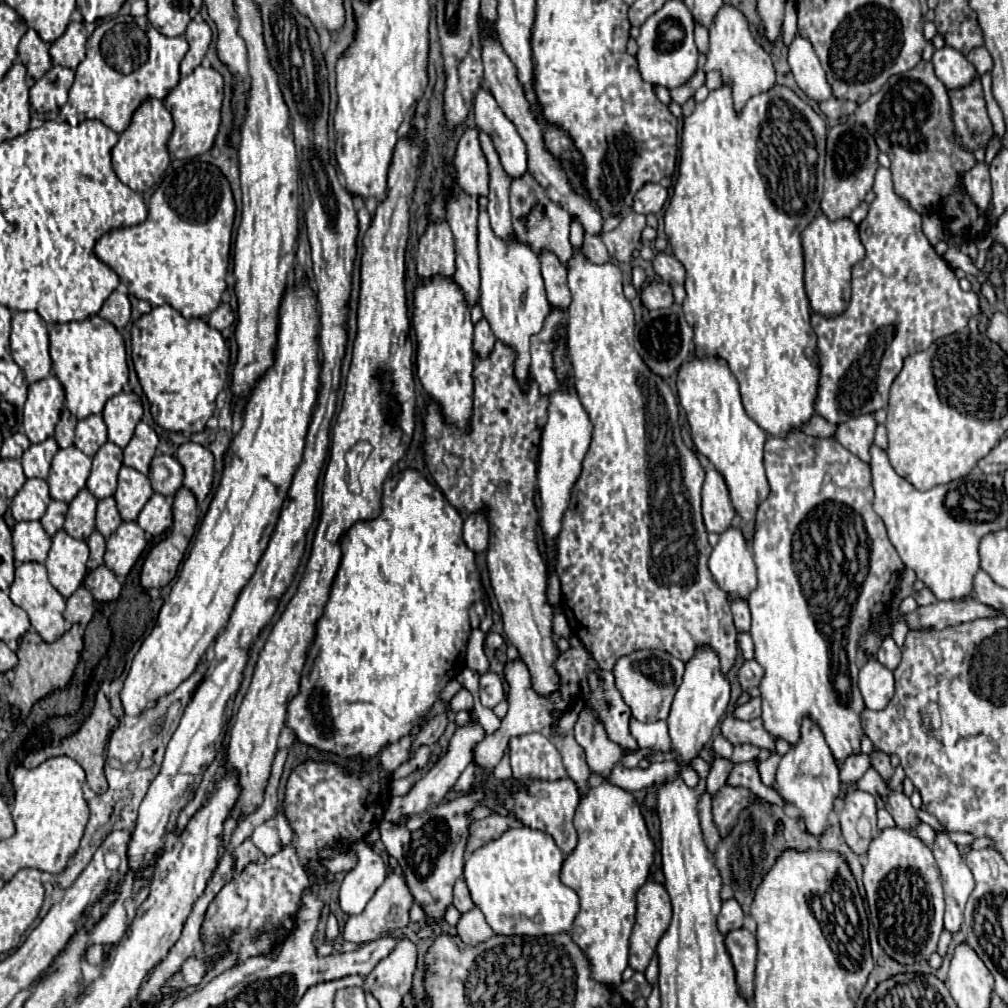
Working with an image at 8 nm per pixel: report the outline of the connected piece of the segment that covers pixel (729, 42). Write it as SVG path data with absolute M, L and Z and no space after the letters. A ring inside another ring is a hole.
M724 3L718 9L714 21L710 23L708 33L710 33L710 45L708 45L708 61L706 61L704 69L718 69L722 73L722 83L732 85L736 109L742 109L742 105L750 97L770 89L776 83L772 59L764 51L764 47L752 37L750 25L748 25L748 21L740 9Z

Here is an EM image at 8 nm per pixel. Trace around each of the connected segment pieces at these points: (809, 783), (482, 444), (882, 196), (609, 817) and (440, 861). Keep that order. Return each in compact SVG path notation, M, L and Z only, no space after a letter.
M810 717L802 719L800 725L800 739L798 743L790 745L790 751L782 755L778 773L776 773L776 787L780 795L786 799L786 803L798 807L802 811L802 823L804 827L820 837L828 827L828 813L832 811L832 801L838 795L840 789L840 777L838 777L838 765L836 759L824 739L822 729L812 721Z
M496 341L492 353L488 353L486 357L480 357L476 355L474 357L474 395L472 395L472 417L468 421L468 427L470 431L466 429L458 429L450 423L446 423L444 419L444 413L440 409L438 403L434 401L428 401L426 403L426 411L424 411L424 459L426 459L426 465L428 465L428 471L432 475L432 479L436 481L436 485L442 489L442 493L446 495L446 499L462 513L462 509L466 509L468 513L484 513L486 519L488 519L488 525L490 525L490 545L488 545L488 573L490 573L490 581L492 581L492 589L494 589L494 595L496 595L496 601L500 605L500 611L502 611L502 621L504 621L504 633L508 637L508 641L518 649L520 657L526 661L528 669L530 669L530 675L532 675L532 685L534 689L538 689L538 693L546 695L546 693L552 693L554 689L558 689L558 673L554 669L554 661L558 657L558 649L556 649L556 643L552 641L552 607L548 605L546 601L546 583L548 583L548 577L546 577L546 563L538 551L538 509L536 509L536 493L538 493L538 483L536 483L536 467L538 467L538 453L540 453L540 437L542 437L542 429L546 425L546 417L548 417L548 395L542 395L538 391L538 385L534 383L534 379L530 381L530 387L524 391L514 375L514 361L516 361L516 351L508 345L504 345L502 341Z
M878 167L874 193L876 199L870 203L866 219L858 225L862 245L866 247L866 259L852 269L852 297L846 311L836 317L824 317L814 311L810 315L812 329L818 335L816 349L820 359L820 381L814 411L832 425L886 407L888 389L900 373L902 361L912 353L928 349L934 339L966 329L968 319L980 311L978 295L972 291L964 293L960 289L954 271L924 237L920 213L916 213L906 199L894 193L890 169Z
M608 781L600 783L598 787L590 787L588 793L580 797L574 815L574 827L578 831L578 845L564 859L560 871L560 881L574 889L580 897L580 913L572 925L572 937L590 957L594 981L618 987L622 983L622 971L628 967L628 937L634 927L636 891L648 879L648 869L654 861L654 841L648 833L646 821L634 795Z
M474 789L468 795L458 795L448 803L440 803L418 815L412 815L404 823L380 823L380 839L386 851L400 863L414 901L422 905L432 921L442 917L446 907L452 903L452 887L464 869L464 845L470 825L466 813L474 809L482 797L484 793Z

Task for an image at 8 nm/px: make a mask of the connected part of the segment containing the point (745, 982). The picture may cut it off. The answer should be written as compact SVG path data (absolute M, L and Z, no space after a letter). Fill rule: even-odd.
M734 929L726 935L726 947L732 957L740 993L752 999L754 993L754 967L756 967L756 937L748 929Z

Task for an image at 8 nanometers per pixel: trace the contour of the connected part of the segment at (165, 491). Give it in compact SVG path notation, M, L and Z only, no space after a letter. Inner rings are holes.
M156 455L152 459L152 465L150 465L150 481L152 481L152 489L160 495L166 495L166 497L172 497L180 487L182 487L182 465L176 461L176 457L172 455ZM158 465L164 465L168 469L168 477L164 481L156 481L152 477L152 469L158 467Z

